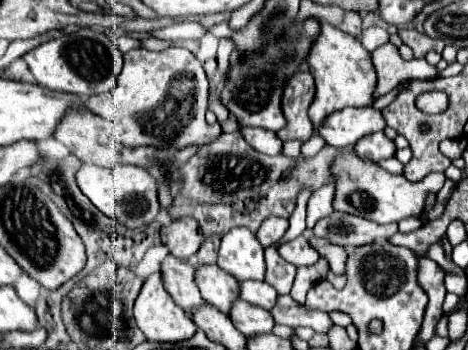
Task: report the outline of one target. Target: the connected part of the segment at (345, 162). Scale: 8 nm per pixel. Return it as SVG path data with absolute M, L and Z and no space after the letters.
M342 154L334 162L334 180L336 180L336 196L334 196L334 210L362 216L376 224L390 224L400 222L404 218L420 216L426 208L428 194L438 194L444 186L442 180L446 176L442 172L432 172L430 176L422 178L420 182L410 182L404 176L388 174L386 170L378 168L374 162L364 162L354 154Z

